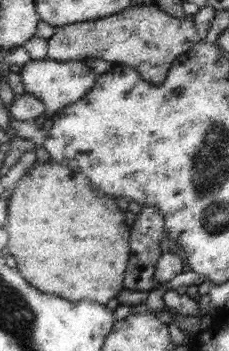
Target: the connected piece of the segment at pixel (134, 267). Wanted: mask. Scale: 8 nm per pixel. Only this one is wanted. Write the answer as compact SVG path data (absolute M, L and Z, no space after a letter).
M156 207L141 208L130 230L130 258L123 288L149 293L156 288L154 268L162 254L160 242L165 233L165 221Z

